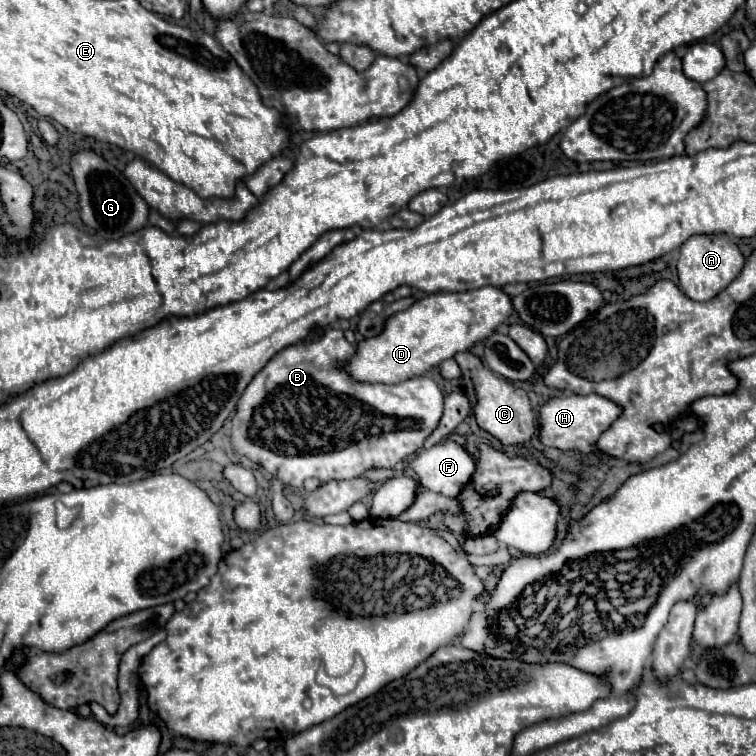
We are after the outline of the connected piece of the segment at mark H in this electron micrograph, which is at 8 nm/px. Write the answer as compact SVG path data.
M568 394L568 396L556 396L546 400L538 408L538 440L544 446L554 446L560 450L572 450L572 452L592 452L592 442L600 438L600 434L620 416L620 406L614 402L608 402L608 398L600 398L598 394Z

